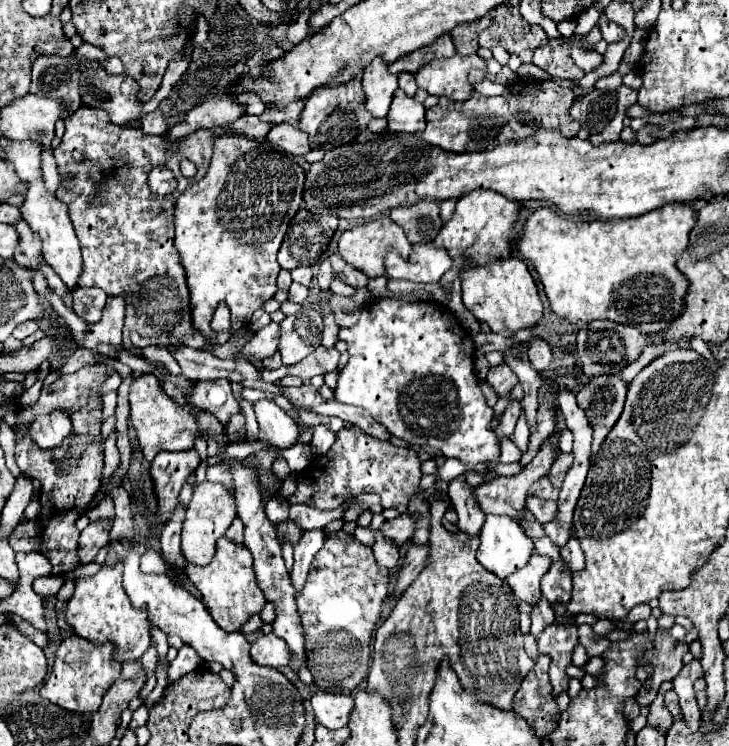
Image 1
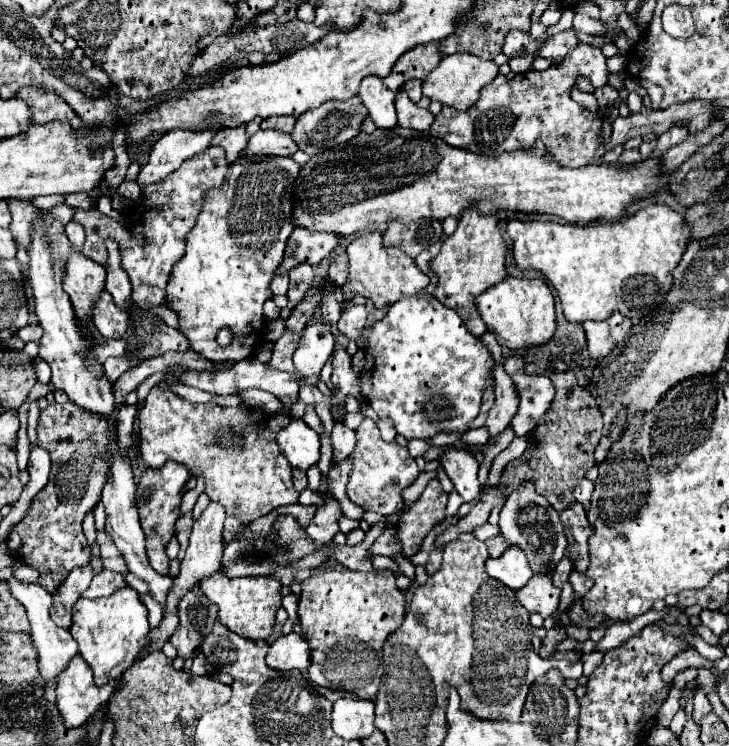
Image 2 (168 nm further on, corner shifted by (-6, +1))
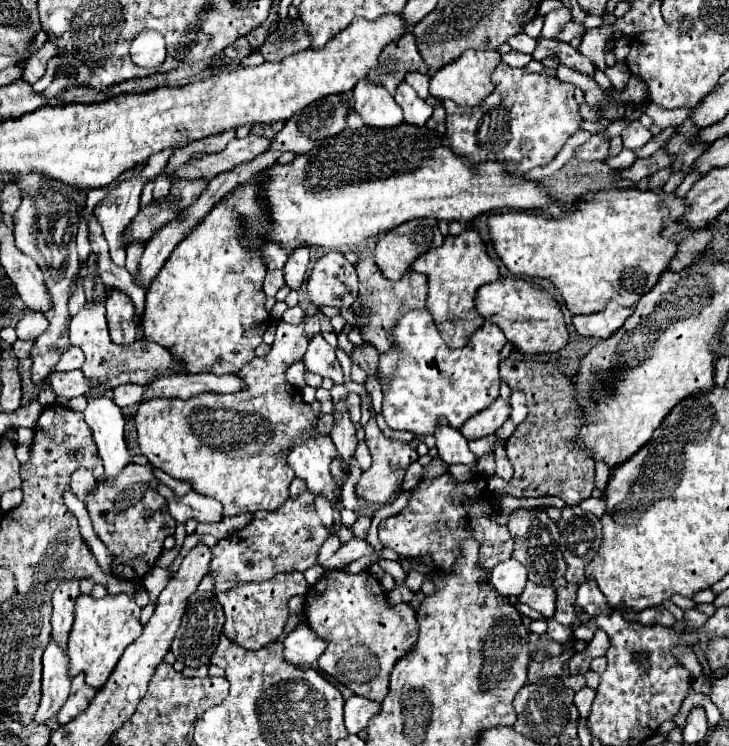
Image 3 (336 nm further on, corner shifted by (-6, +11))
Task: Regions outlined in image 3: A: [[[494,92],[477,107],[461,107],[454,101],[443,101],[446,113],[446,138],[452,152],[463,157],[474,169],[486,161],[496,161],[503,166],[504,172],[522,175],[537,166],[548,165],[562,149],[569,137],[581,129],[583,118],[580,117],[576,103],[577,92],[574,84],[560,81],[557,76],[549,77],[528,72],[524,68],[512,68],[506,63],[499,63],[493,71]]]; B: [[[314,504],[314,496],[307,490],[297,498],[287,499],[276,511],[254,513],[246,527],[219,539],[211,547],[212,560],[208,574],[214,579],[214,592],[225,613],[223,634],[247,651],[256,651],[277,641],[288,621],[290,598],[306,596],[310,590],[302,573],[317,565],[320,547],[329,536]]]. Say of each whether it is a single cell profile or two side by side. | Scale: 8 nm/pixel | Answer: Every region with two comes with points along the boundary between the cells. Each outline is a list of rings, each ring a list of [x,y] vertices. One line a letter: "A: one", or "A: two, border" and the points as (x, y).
A: one
B: two, border (302, 572), (300, 570), (277, 572), (266, 580), (237, 584), (222, 592), (215, 592)

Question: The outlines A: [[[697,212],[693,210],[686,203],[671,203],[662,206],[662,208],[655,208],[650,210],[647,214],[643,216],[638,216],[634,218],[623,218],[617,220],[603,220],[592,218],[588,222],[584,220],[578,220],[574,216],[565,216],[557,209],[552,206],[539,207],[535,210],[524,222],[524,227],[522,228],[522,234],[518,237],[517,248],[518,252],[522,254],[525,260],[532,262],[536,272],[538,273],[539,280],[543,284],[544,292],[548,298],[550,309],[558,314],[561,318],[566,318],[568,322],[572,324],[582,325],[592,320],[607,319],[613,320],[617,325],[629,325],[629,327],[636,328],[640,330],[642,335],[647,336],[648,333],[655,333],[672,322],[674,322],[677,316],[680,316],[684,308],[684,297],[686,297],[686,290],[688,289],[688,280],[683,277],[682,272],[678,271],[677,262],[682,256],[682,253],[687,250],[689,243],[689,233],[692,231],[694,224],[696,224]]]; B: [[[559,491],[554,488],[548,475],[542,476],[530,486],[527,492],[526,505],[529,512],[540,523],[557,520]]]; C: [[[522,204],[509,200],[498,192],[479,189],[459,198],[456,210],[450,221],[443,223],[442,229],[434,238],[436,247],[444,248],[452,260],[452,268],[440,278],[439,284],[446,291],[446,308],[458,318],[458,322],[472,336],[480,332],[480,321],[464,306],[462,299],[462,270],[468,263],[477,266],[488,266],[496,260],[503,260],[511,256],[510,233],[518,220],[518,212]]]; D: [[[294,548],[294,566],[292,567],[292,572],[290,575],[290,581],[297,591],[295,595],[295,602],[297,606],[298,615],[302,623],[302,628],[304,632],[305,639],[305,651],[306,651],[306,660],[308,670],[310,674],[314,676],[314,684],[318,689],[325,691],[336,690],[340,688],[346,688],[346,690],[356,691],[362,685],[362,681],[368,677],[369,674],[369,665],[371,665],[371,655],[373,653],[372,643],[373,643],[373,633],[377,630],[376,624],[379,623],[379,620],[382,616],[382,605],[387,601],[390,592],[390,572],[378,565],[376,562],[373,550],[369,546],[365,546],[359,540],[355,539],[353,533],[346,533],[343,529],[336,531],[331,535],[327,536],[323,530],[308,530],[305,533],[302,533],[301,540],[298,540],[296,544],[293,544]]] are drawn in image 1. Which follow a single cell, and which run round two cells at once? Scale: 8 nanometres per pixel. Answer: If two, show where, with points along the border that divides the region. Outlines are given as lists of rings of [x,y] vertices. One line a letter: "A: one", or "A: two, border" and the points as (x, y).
A: one
B: two, border (527, 496), (535, 495), (556, 501)
C: one
D: two, border (327, 536), (311, 559), (306, 580), (299, 591)

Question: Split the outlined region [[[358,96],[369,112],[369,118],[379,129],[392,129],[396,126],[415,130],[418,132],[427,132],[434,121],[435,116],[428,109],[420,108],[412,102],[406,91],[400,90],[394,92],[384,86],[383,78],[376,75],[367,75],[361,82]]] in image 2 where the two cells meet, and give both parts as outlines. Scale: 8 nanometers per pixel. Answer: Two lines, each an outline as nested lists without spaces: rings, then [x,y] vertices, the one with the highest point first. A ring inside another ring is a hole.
[[[367,75],[361,82],[358,96],[369,112],[369,118],[379,129],[392,129],[397,126],[395,108],[396,92],[384,86],[383,78]]]
[[[406,91],[396,92],[395,108],[397,111],[397,126],[427,132],[434,121],[435,116],[428,109],[420,108],[412,102]]]

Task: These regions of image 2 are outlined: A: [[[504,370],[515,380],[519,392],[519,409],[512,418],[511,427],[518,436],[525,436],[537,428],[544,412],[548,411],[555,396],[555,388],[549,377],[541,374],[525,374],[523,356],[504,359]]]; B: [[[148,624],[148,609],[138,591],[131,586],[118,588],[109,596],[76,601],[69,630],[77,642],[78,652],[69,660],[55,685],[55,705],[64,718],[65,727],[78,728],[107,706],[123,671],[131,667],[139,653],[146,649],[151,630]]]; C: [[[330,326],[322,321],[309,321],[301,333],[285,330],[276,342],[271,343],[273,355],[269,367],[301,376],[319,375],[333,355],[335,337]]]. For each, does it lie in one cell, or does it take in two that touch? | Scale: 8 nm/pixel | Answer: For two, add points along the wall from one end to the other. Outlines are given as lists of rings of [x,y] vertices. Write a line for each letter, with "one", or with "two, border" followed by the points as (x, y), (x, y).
A: one
B: two, border (77, 653), (91, 669), (92, 680), (97, 685), (104, 684), (111, 678), (118, 678)
C: two, border (301, 333), (291, 357), (294, 369), (297, 372)

